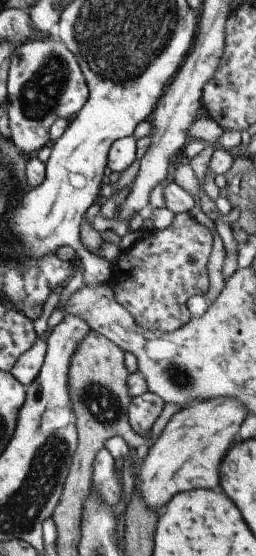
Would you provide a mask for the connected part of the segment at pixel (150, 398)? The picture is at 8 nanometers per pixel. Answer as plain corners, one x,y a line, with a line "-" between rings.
152,392
132,396
127,409
130,427
138,435
146,436
158,415
160,415
162,407
164,407
162,399

